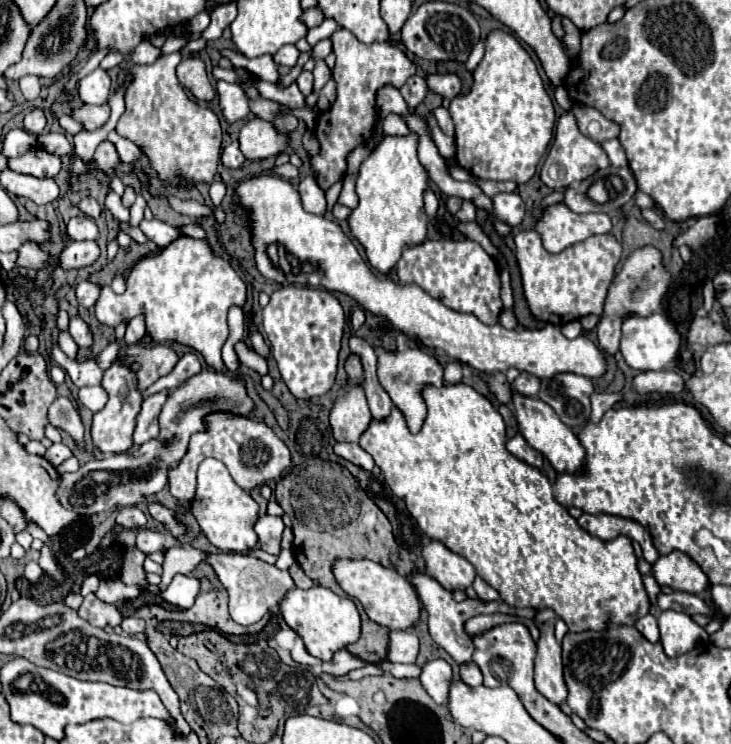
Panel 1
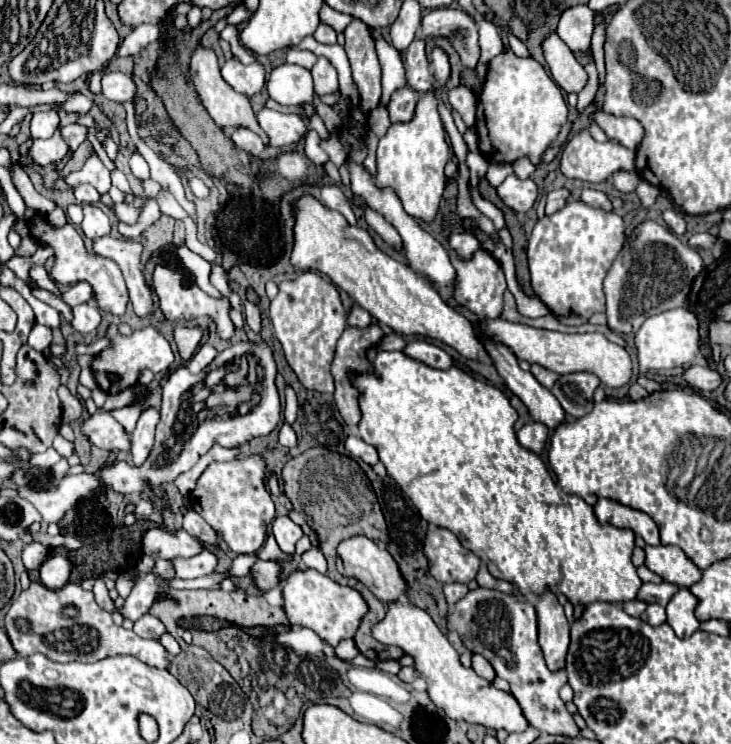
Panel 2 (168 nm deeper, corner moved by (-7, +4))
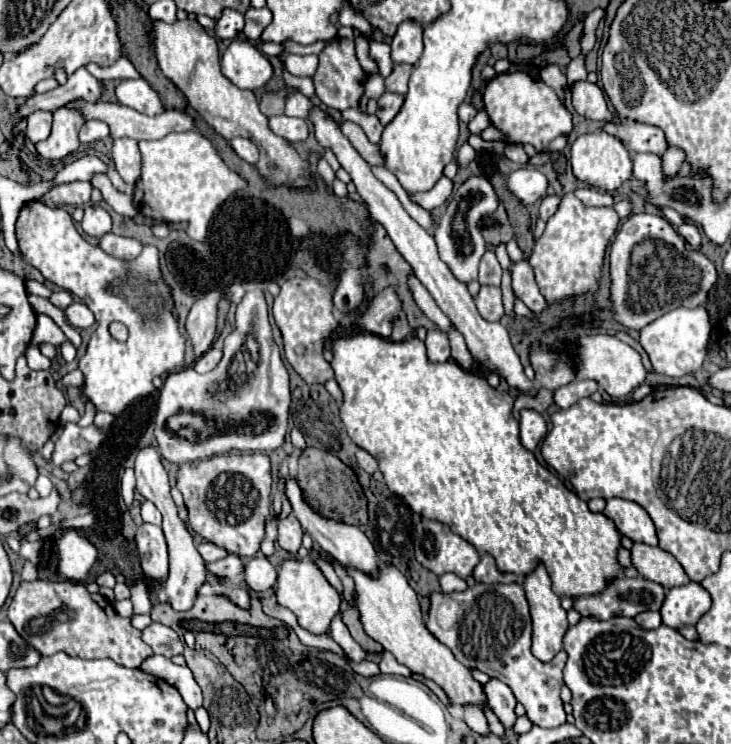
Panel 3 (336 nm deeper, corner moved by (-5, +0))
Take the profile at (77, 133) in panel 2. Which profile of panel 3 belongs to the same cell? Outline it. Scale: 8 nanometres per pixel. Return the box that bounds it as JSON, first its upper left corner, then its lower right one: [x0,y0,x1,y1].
[78,120,110,144]

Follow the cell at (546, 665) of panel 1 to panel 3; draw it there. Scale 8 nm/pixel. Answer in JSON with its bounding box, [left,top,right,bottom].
[524,566,568,662]

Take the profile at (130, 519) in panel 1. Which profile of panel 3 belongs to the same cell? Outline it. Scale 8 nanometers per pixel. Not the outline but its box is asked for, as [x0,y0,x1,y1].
[142,500,162,526]

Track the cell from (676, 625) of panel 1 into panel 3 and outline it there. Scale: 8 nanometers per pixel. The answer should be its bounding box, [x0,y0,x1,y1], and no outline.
[660,582,712,630]

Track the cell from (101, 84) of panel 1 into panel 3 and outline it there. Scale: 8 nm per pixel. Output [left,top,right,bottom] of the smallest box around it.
[116,78,164,116]

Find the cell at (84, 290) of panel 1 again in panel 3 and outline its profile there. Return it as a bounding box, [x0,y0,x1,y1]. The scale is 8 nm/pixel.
[50,290,74,310]

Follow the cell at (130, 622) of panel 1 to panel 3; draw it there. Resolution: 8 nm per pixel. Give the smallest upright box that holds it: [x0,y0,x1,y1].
[142,622,182,658]

